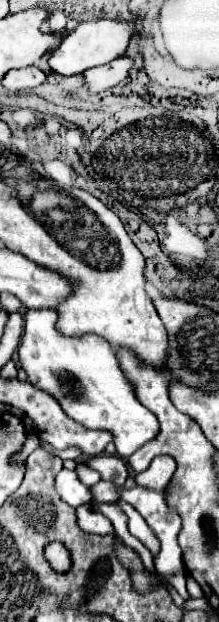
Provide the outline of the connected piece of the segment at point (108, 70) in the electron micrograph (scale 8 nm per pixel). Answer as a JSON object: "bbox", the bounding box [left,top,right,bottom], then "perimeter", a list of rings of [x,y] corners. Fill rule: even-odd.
{"bbox":[84,57,134,91],"perimeter":[[[118,57],[106,65],[100,65],[100,67],[92,67],[88,71],[84,71],[84,79],[86,79],[86,85],[90,91],[104,91],[108,87],[114,87],[118,85],[120,81],[124,81],[130,73],[134,65],[134,59],[132,57]]]}

